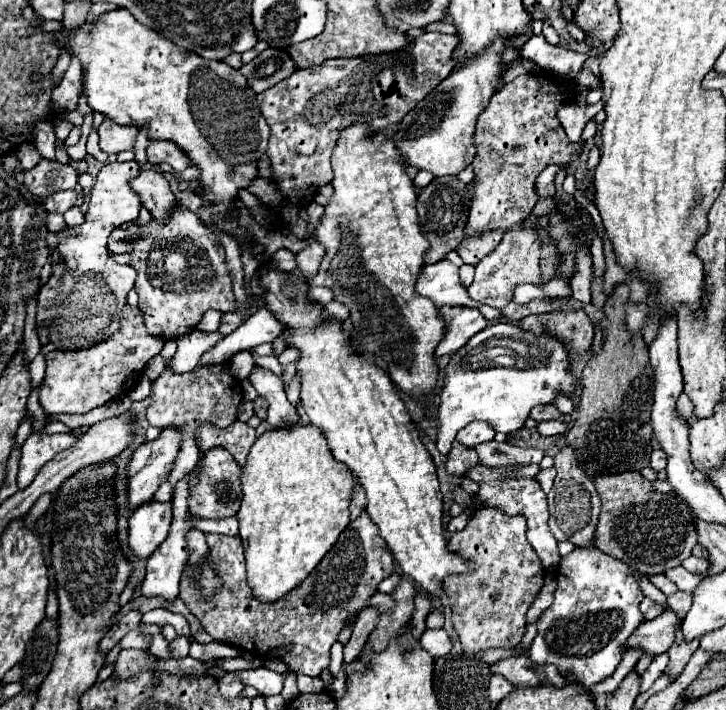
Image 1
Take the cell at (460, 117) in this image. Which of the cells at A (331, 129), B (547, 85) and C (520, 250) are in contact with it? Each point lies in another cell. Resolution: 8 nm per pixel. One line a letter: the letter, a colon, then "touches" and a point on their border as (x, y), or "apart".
A: touches (425, 96)
B: touches (477, 122)
C: apart

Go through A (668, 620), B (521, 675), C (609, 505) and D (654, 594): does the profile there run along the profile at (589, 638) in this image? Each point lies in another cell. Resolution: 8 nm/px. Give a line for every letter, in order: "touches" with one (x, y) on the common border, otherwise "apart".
A: touches (633, 632)
B: touches (546, 664)
C: touches (619, 559)
D: touches (640, 586)

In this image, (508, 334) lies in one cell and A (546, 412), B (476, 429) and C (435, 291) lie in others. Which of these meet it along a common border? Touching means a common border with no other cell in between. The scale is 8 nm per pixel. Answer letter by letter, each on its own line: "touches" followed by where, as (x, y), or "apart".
A: touches (538, 405)
B: touches (478, 420)
C: apart

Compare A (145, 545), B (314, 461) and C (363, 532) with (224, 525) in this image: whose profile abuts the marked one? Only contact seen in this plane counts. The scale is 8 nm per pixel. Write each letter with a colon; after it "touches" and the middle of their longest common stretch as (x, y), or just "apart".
A: apart
B: touches (239, 525)
C: touches (222, 534)

